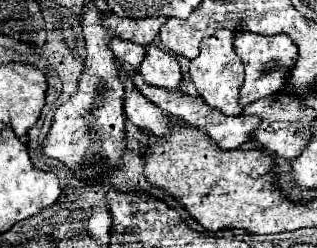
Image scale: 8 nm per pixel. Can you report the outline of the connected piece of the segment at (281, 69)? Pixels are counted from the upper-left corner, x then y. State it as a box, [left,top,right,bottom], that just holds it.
[234,32,298,106]

